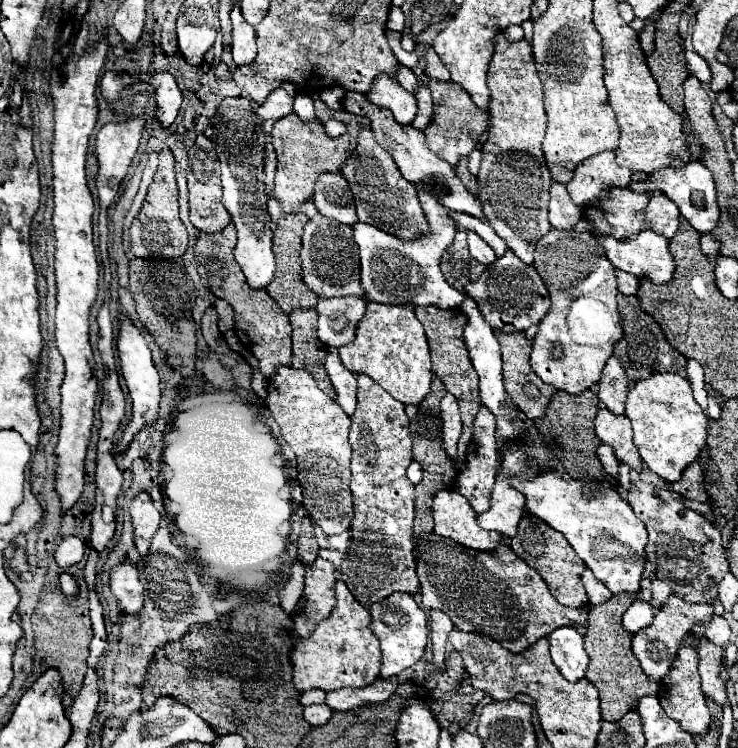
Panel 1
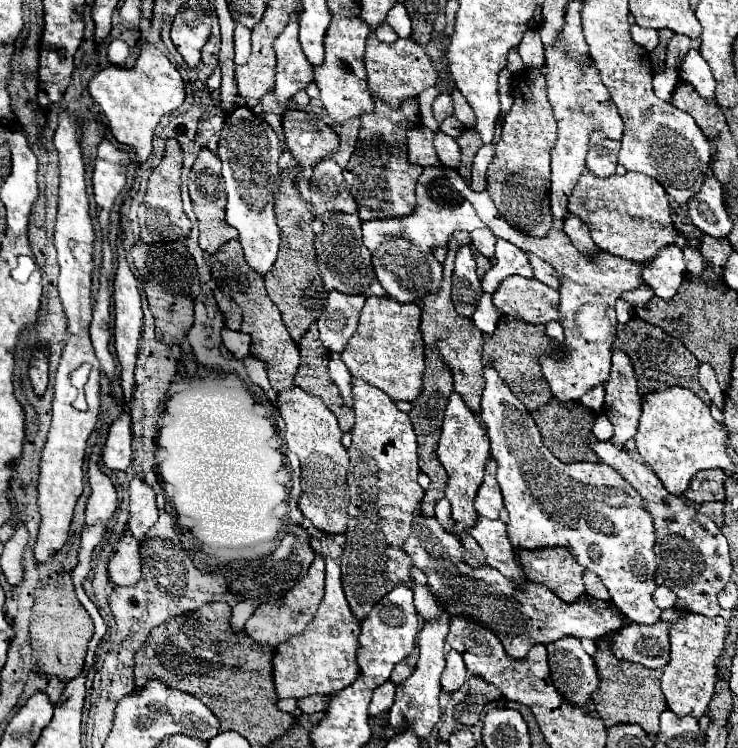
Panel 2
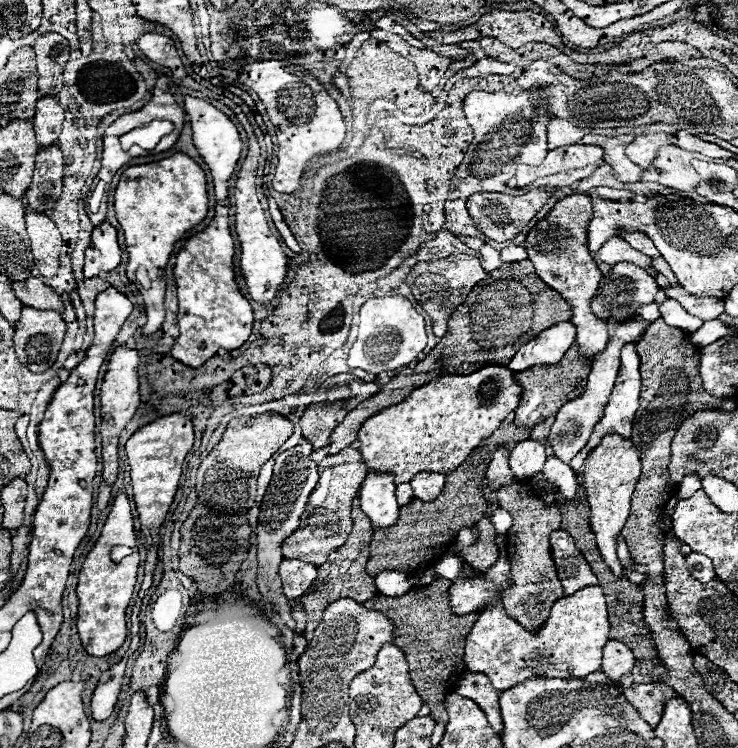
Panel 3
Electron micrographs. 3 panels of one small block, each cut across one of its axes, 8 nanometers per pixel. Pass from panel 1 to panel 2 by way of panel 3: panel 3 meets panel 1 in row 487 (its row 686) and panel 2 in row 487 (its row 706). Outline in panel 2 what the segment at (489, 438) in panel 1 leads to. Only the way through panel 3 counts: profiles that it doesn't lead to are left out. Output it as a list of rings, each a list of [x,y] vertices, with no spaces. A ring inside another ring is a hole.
[[[492,458],[488,462],[486,476],[484,476],[482,488],[478,490],[478,496],[474,500],[474,506],[476,506],[476,512],[480,516],[486,516],[490,520],[496,520],[500,516],[500,510],[504,508],[502,494],[500,494],[498,482],[496,482],[496,472],[494,472],[494,460]]]

